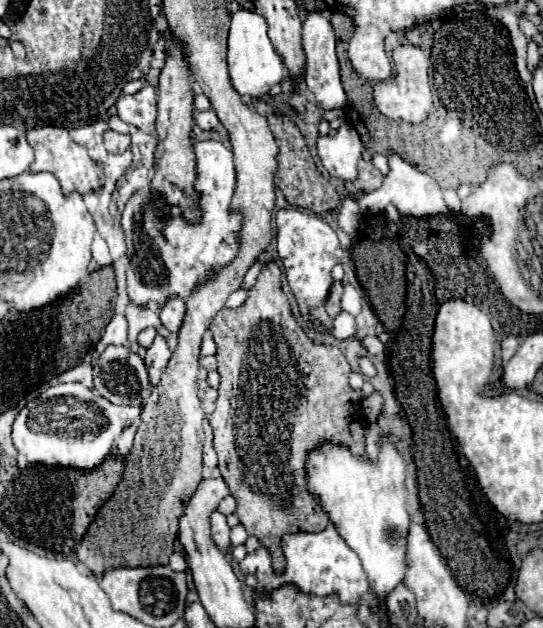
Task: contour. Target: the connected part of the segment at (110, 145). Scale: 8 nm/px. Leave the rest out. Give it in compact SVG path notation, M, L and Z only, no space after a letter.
M104 131L104 145L108 153L124 153L130 147L130 135L122 135L116 131Z

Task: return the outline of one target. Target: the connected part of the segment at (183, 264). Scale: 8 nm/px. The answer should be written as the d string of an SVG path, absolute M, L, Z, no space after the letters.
M196 141L194 151L198 159L196 191L200 193L202 207L202 221L198 225L190 225L178 207L172 207L172 219L158 221L156 215L162 211L162 201L152 193L136 193L122 213L130 259L126 269L126 285L128 297L136 305L154 303L156 307L162 307L174 295L188 297L196 285L204 283L220 267L228 265L238 253L243 219L241 213L229 212L236 185L232 151L220 141Z

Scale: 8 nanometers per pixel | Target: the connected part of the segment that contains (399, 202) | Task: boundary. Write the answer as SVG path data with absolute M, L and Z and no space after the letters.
M396 153L388 155L390 161L390 173L386 175L382 187L378 191L372 191L368 195L364 195L358 203L360 203L360 211L362 213L380 213L384 211L384 207L388 203L394 203L396 209L400 211L400 215L404 217L416 217L416 219L424 219L424 217L440 217L440 215L450 215L448 205L444 203L442 191L438 187L438 183L428 177L426 173L416 171L412 165L408 165L402 157L398 157Z

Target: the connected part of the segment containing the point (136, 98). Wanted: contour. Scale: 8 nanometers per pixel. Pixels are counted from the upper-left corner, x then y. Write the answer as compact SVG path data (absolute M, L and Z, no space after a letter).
M146 83L138 93L122 95L118 99L118 117L144 133L154 133L154 103L156 89L150 83Z

